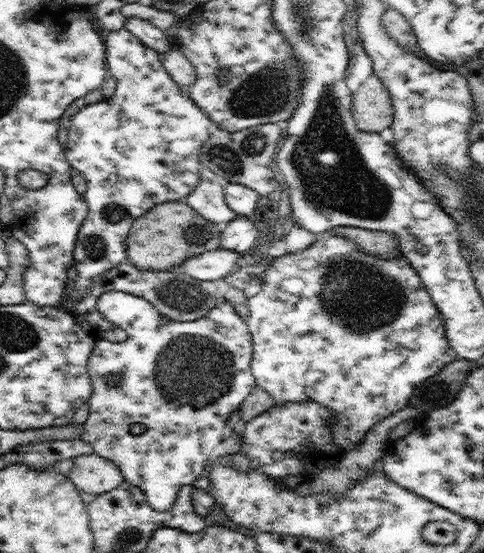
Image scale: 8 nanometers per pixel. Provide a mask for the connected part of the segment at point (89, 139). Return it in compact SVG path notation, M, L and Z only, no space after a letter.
M122 27L120 30L114 30L104 33L105 47L106 47L106 64L110 72L110 76L115 78L117 83L114 94L109 98L104 98L102 101L87 104L83 106L73 117L70 123L70 130L68 130L68 142L64 145L66 160L72 167L76 168L80 174L83 174L87 180L87 189L84 194L85 201L88 205L88 214L80 227L77 234L76 246L74 249L75 268L77 270L77 279L74 283L74 293L68 293L68 296L63 294L63 304L61 308L73 313L75 306L81 303L81 300L89 293L90 285L93 279L114 268L115 265L124 263L128 260L126 254L126 238L128 238L130 229L136 218L140 218L142 214L146 214L150 208L160 204L160 202L180 201L184 202L187 196L196 188L200 180L199 164L201 149L204 143L210 138L211 129L214 127L213 120L202 110L189 95L188 88L182 88L177 82L172 80L168 71L164 68L159 57L159 52L142 44L136 36L134 36L127 28Z

